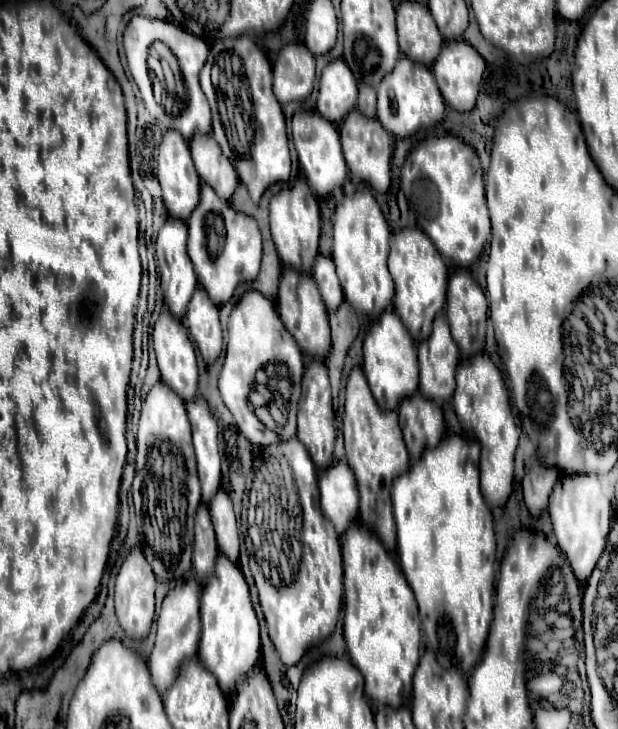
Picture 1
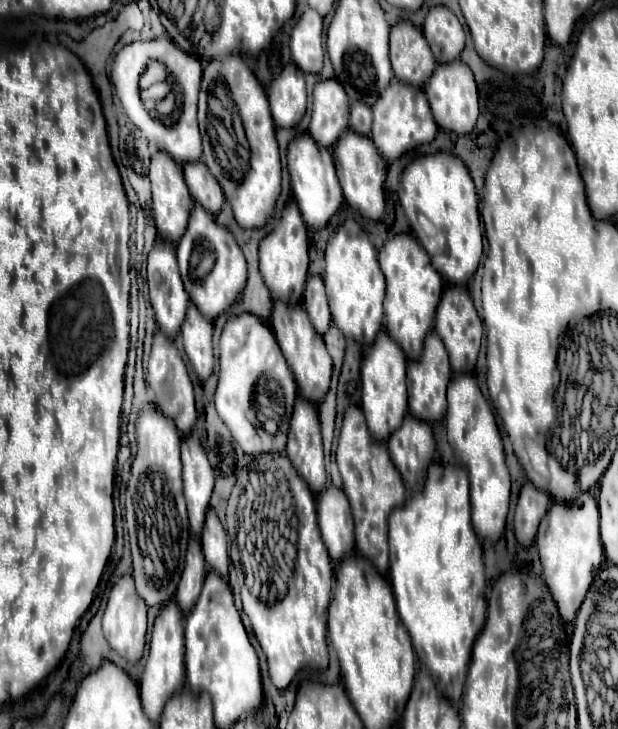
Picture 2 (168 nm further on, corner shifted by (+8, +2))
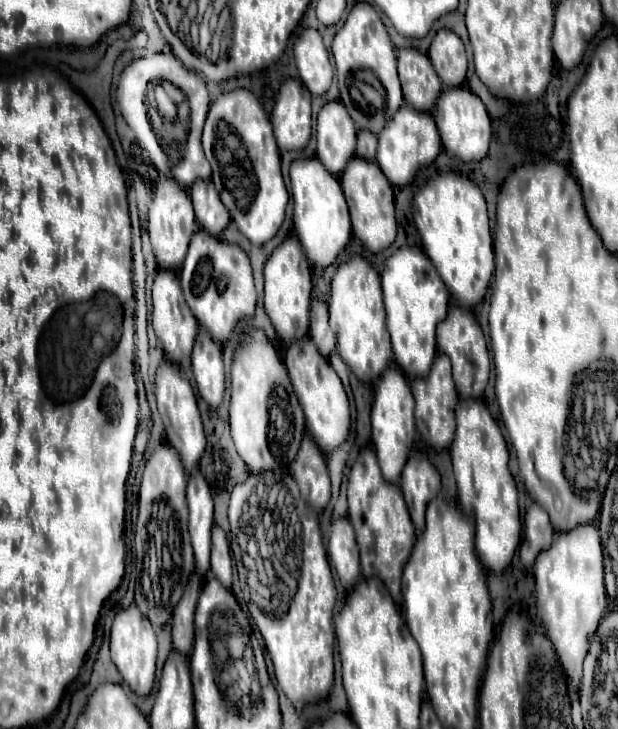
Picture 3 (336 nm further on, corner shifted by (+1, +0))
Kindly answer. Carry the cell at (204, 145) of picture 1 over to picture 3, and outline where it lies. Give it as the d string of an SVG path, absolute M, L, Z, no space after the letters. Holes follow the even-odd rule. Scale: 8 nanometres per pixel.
M195 182L195 186L189 188L189 196L195 208L197 224L207 230L211 236L221 236L221 232L229 224L229 210L223 206L219 192L211 182Z

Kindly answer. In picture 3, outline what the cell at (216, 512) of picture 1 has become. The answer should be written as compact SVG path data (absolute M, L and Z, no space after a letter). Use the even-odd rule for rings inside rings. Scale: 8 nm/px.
M213 526L213 540L211 540L211 572L221 582L221 586L231 586L231 552L225 538L225 532L219 526Z

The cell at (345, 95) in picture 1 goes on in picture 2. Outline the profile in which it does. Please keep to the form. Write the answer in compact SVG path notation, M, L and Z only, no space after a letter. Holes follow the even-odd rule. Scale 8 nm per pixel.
M336 78L320 80L314 86L314 100L312 100L312 120L310 120L310 134L312 138L324 146L332 148L340 134L348 128L350 116L350 100L340 88Z

